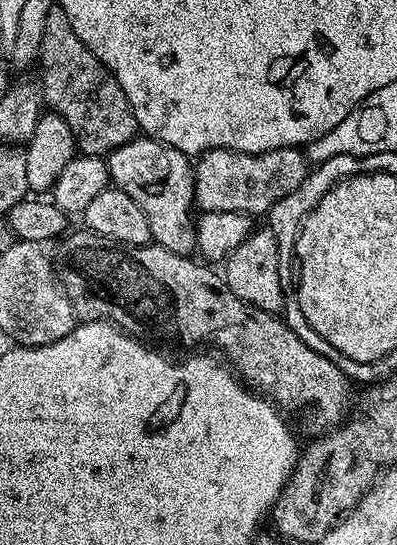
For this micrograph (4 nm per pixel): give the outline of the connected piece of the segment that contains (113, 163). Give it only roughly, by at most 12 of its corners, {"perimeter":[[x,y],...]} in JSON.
{"perimeter":[[134,137],[109,177],[180,255],[197,245],[190,156]]}

